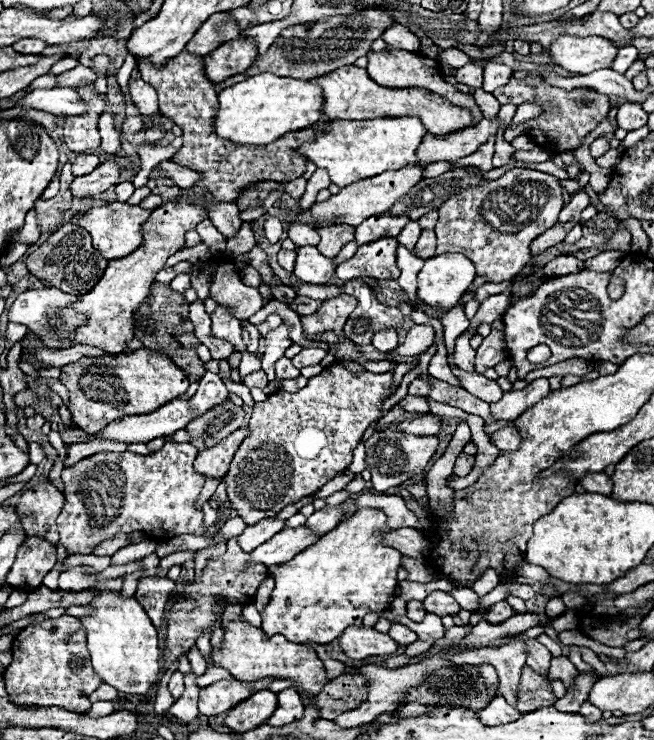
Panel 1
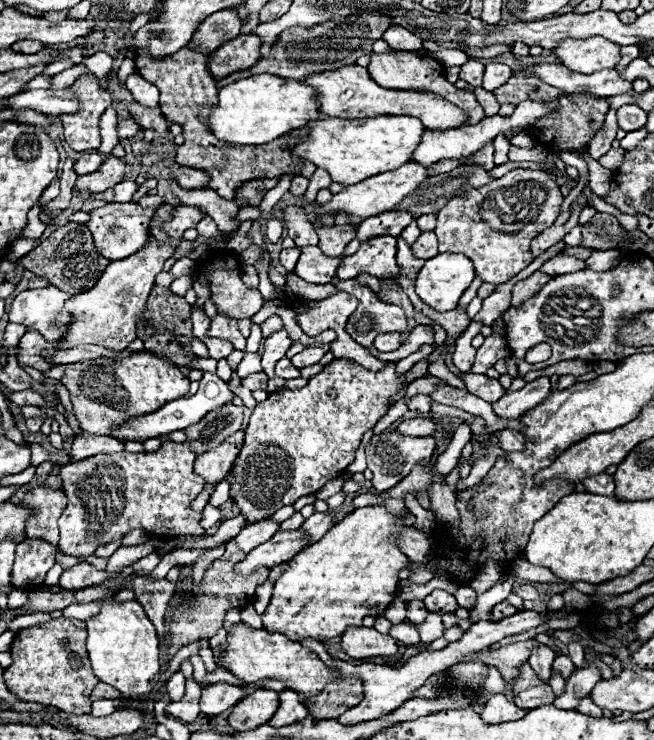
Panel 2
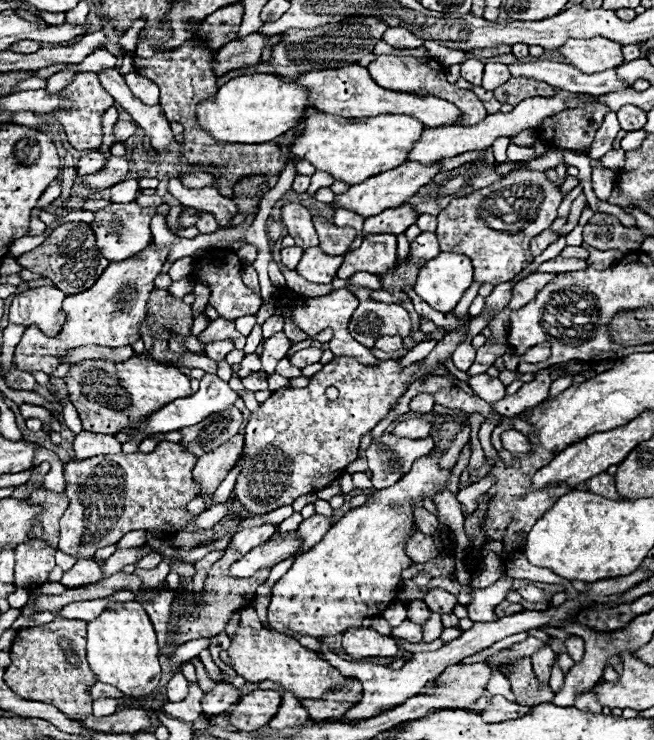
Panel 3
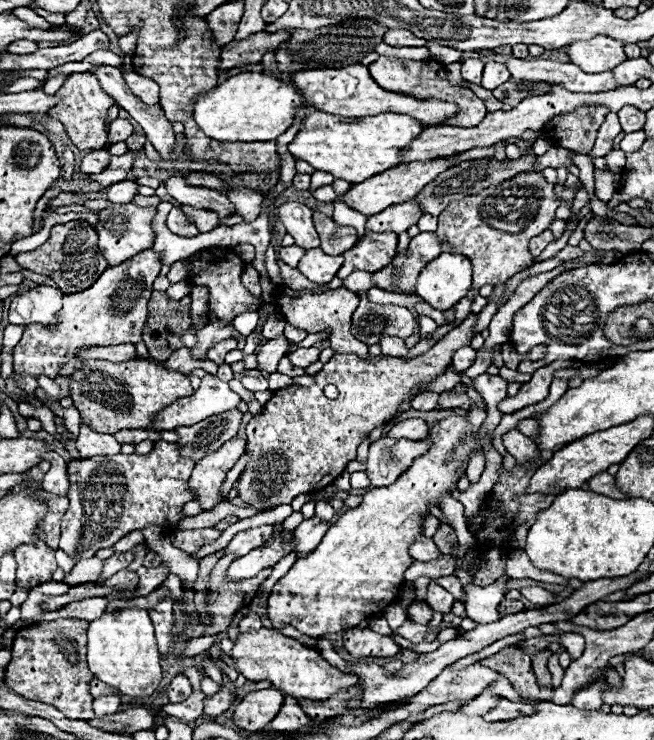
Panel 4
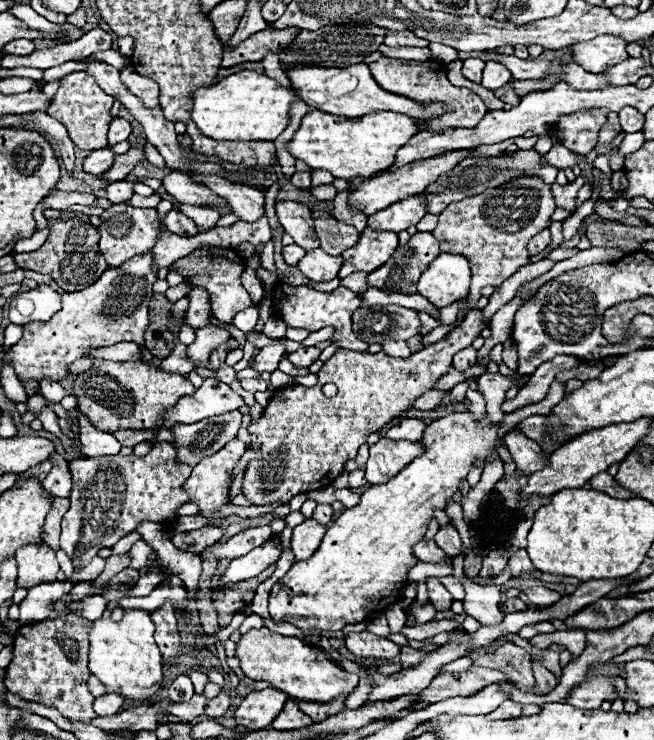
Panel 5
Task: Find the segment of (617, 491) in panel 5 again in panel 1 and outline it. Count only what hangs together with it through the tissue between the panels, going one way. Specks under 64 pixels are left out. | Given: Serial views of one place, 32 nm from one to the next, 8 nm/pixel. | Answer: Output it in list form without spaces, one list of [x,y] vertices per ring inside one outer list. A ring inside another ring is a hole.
[[[596,472],[596,474],[586,474],[578,480],[582,484],[582,488],[586,492],[596,492],[596,494],[604,494],[608,496],[612,492],[612,480],[610,476],[606,476],[604,472]]]

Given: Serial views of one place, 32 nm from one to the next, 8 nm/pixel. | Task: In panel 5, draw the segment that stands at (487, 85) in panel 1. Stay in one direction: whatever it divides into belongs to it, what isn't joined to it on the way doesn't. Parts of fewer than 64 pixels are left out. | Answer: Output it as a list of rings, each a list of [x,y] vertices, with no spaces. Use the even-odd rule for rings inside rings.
[[[486,62],[484,74],[482,74],[482,86],[484,88],[496,90],[496,88],[504,86],[510,80],[512,80],[512,74],[508,72],[506,66],[502,66],[500,62]]]

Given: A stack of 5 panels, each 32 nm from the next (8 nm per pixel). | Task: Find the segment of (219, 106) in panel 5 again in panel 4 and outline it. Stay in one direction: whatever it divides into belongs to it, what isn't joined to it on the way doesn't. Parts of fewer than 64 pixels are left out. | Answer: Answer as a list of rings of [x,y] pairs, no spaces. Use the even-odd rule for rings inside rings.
[[[244,72],[200,96],[194,106],[194,120],[200,130],[220,142],[270,142],[292,126],[296,108],[302,104],[306,104],[306,100],[294,84],[260,72]]]

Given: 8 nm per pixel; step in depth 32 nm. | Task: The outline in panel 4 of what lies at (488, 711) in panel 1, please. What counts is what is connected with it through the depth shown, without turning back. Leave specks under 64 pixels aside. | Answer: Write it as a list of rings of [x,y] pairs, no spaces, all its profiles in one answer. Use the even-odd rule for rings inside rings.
[[[502,698],[490,712],[484,714],[484,718],[488,718],[488,722],[502,722],[504,718],[520,718],[520,714],[534,714],[534,706],[510,702],[510,700]]]

